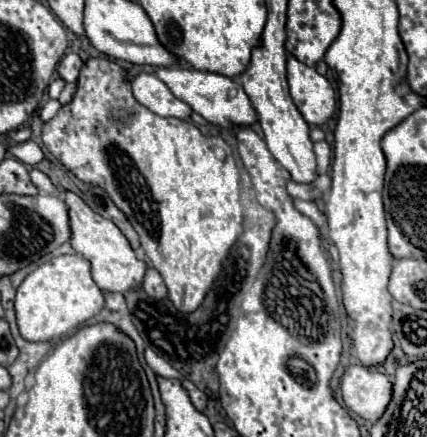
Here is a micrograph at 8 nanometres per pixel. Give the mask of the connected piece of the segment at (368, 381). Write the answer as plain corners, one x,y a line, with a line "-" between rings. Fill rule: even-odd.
350,365
340,377
344,405
368,421
378,421
392,399
392,379
364,365

